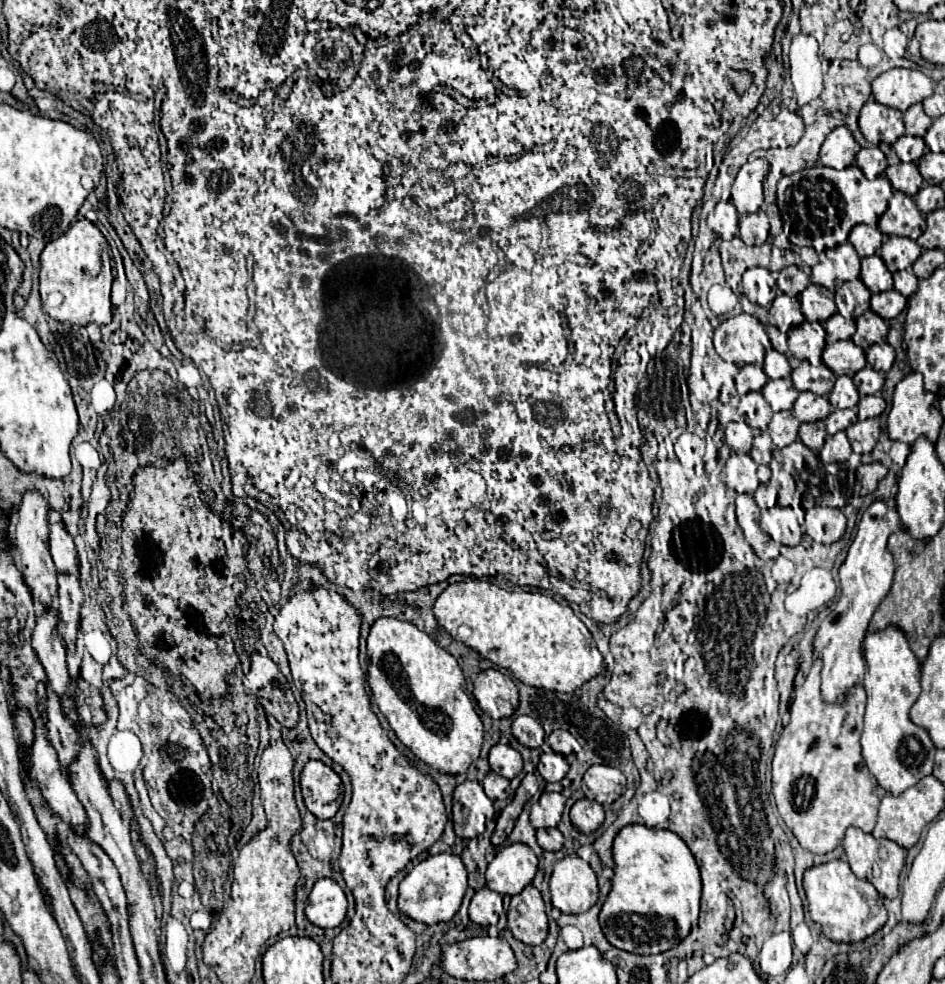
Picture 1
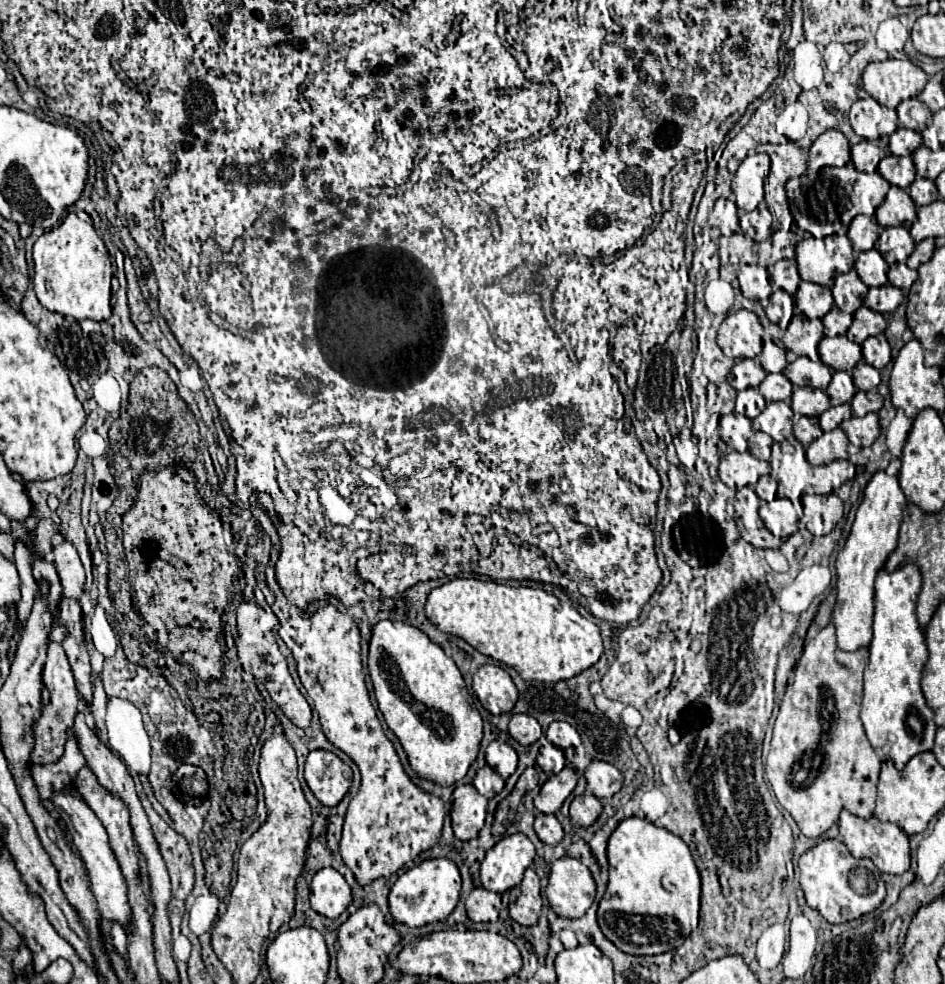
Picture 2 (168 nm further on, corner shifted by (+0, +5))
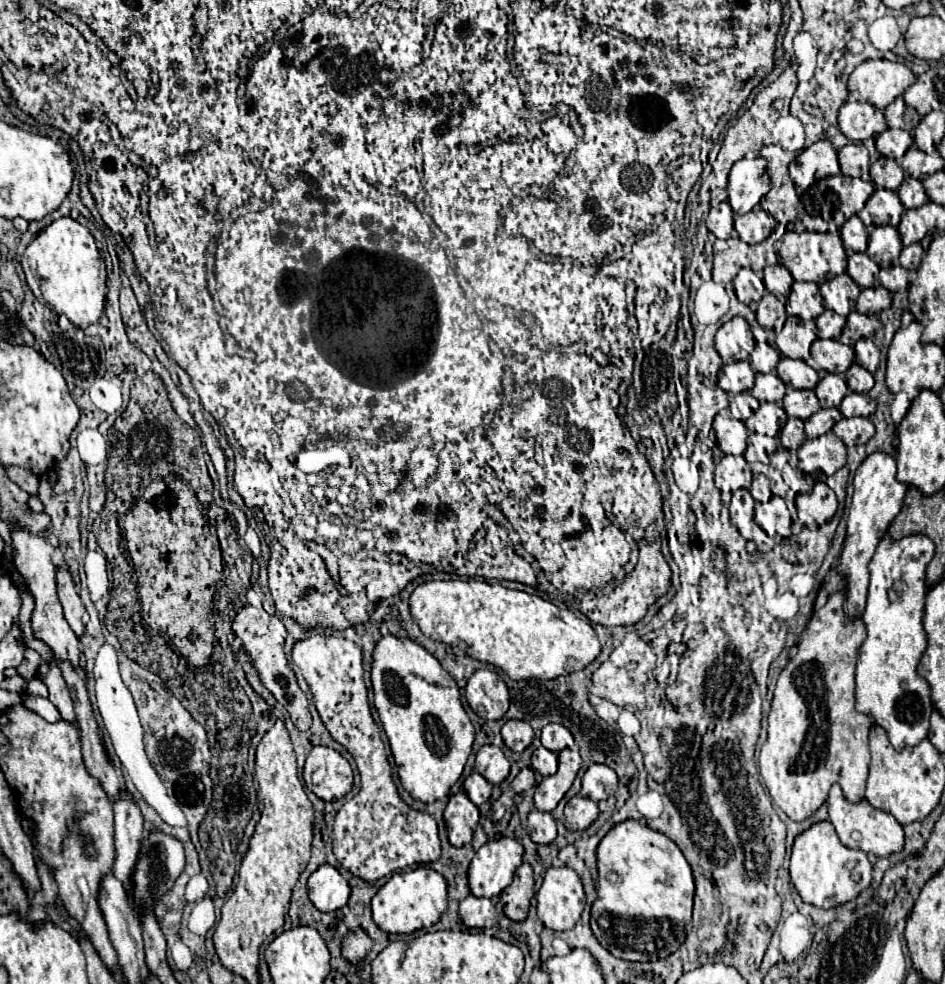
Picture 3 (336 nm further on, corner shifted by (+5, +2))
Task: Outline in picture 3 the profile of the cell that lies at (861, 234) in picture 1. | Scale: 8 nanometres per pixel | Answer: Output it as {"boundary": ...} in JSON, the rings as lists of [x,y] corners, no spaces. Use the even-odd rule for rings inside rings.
{"boundary":[[[853,215],[851,219],[847,219],[843,223],[843,227],[841,227],[841,239],[843,239],[843,247],[845,247],[847,255],[853,255],[853,253],[859,253],[859,251],[867,251],[869,231],[861,223],[861,219],[857,215]]]}

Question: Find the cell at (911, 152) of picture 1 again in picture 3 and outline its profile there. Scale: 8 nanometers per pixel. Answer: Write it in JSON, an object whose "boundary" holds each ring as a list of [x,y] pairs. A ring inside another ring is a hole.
{"boundary":[[[885,129],[883,133],[879,133],[875,137],[875,147],[883,157],[891,157],[891,159],[901,159],[905,155],[905,151],[913,145],[913,137],[907,131],[901,129]]]}

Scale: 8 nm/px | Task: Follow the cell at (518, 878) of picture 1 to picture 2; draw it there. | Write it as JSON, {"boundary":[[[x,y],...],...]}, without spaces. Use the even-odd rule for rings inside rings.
{"boundary":[[[512,834],[494,844],[480,866],[480,882],[486,890],[506,892],[520,884],[524,870],[534,860],[534,844],[524,834]]]}

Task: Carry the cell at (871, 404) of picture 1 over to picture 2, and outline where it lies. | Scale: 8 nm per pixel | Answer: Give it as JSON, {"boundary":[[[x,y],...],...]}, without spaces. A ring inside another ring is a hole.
{"boundary":[[[872,388],[868,392],[858,390],[852,400],[852,412],[854,412],[854,416],[866,416],[868,412],[878,412],[882,408],[882,404],[884,404],[884,398],[880,396],[880,392],[876,388]]]}

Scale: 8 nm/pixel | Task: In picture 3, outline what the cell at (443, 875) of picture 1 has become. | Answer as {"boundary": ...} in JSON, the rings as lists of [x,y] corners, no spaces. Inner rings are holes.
{"boundary":[[[417,867],[407,873],[395,873],[371,899],[371,911],[375,925],[385,933],[407,935],[419,929],[429,929],[439,921],[447,909],[447,883],[431,867]]]}

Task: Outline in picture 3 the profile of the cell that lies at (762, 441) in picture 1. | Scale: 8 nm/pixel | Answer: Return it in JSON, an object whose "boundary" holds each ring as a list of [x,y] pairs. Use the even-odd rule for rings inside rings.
{"boundary":[[[749,433],[749,439],[747,439],[747,451],[745,451],[745,459],[749,463],[755,463],[755,461],[761,461],[765,465],[769,465],[769,455],[777,449],[777,441],[773,437],[767,437],[767,435],[759,435],[759,433]],[[749,443],[755,445],[757,451],[751,449],[749,453]]]}

